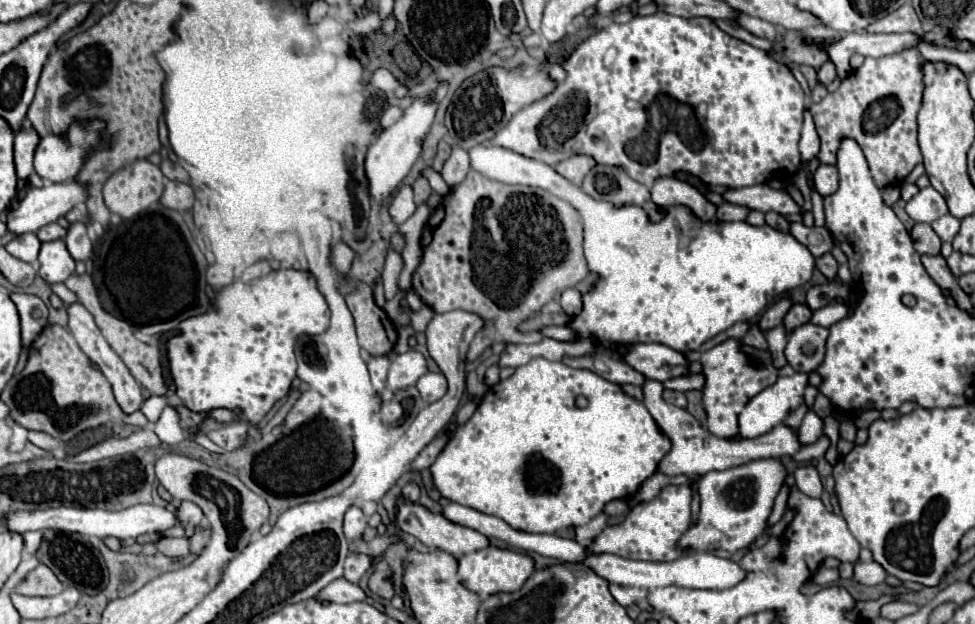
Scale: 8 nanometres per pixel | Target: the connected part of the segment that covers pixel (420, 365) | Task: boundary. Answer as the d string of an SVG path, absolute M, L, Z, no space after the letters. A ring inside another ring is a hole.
M408 350L390 360L388 378L390 378L390 384L398 388L408 388L408 386L414 386L418 378L424 376L426 372L428 372L426 358L416 350Z

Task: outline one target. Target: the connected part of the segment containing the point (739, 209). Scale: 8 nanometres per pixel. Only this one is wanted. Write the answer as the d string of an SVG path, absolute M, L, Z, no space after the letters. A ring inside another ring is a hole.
M722 202L718 206L718 220L726 220L726 222L736 222L736 220L746 220L748 216L748 208L746 206L736 206L730 202Z

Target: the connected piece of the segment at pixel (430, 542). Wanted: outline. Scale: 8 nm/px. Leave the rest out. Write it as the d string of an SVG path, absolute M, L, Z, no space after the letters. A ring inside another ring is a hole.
M398 496L396 506L398 506L398 514L396 514L398 516L398 526L402 528L402 532L418 538L420 542L426 542L426 546L446 550L454 556L460 556L460 554L466 554L466 552L476 552L476 550L482 550L482 548L488 546L488 538L484 534L480 534L476 530L468 530L466 526L454 524L454 522L448 522L448 518L444 518L442 514L434 514L422 504L408 502L404 496Z

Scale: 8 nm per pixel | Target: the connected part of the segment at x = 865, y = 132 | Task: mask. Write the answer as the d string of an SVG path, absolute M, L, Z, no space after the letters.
M916 48L884 58L866 58L854 74L848 74L848 78L842 80L836 92L828 94L818 104L812 104L808 110L822 142L818 160L822 164L834 164L838 142L848 136L860 144L872 172L872 180L880 190L902 184L902 178L922 162L916 140L916 112L922 102L922 62L924 60Z

